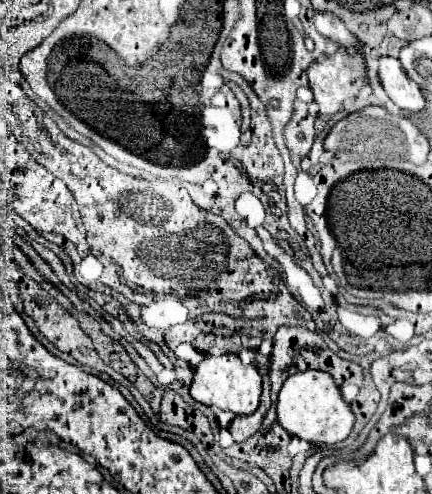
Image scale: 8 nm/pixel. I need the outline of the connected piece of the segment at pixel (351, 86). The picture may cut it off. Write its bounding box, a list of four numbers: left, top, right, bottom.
[309,50,365,118]

